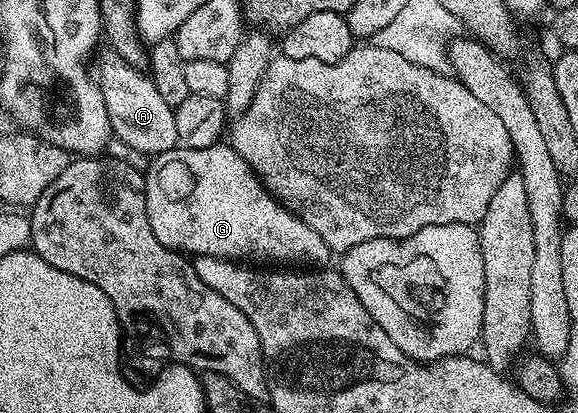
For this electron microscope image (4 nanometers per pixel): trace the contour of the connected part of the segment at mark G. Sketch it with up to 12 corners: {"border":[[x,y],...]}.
{"border":[[230,145],[143,172],[150,229],[188,257],[324,269],[326,241]]}

